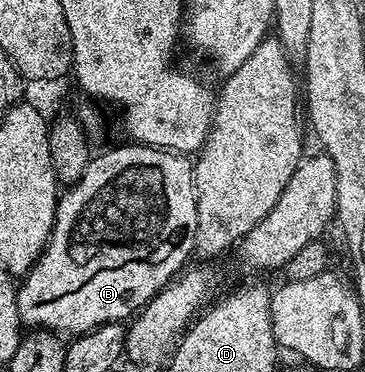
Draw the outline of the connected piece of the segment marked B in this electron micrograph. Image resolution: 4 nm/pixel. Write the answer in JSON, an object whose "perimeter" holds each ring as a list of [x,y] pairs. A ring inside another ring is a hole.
{"perimeter":[[[123,144],[97,157],[95,154],[86,171],[82,171],[82,179],[59,194],[48,245],[32,270],[23,274],[24,282],[19,282],[16,291],[18,315],[29,330],[79,335],[106,323],[127,322],[189,264],[198,231],[193,162],[183,153],[156,149],[153,145]],[[175,245],[177,262],[164,261]]]}

